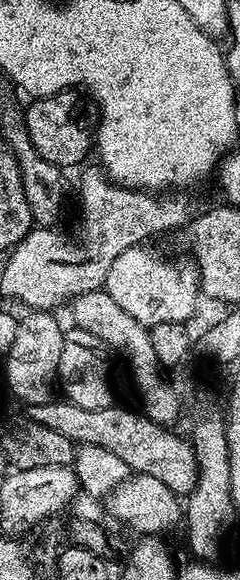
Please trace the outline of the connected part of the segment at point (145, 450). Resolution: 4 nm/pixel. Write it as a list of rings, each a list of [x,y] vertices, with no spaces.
[[[50,400],[47,404],[26,407],[25,416],[28,421],[43,424],[67,436],[75,444],[107,448],[123,460],[132,473],[154,476],[175,496],[189,495],[198,478],[198,466],[190,441],[173,434],[172,429],[158,425],[142,413],[135,412],[119,406],[85,409],[64,400]]]

